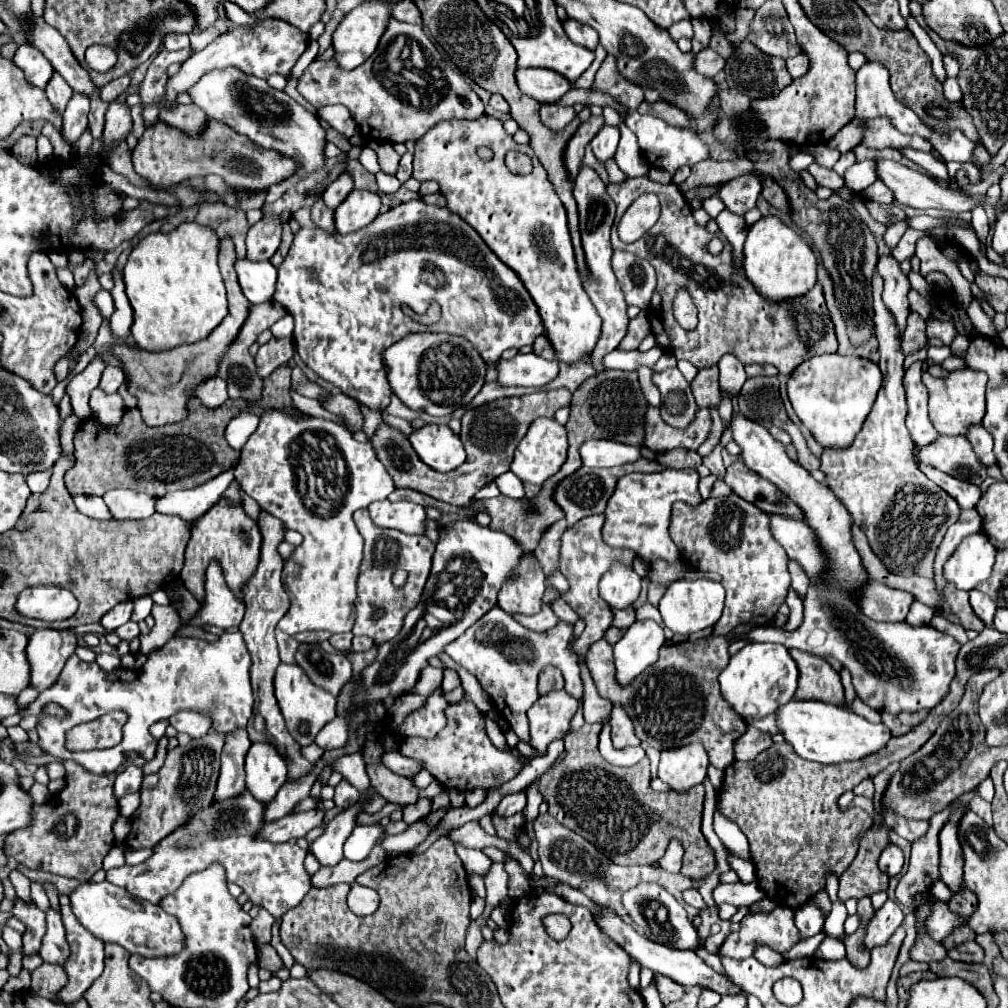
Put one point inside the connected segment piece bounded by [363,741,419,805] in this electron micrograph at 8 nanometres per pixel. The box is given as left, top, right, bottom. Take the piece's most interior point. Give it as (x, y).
(396, 789)

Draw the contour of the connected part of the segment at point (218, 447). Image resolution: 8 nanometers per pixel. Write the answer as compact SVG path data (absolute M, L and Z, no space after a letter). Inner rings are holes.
M281 365L277 367L271 377L265 378L265 391L263 391L263 401L259 403L249 403L249 401L235 401L229 398L229 403L223 403L217 409L209 409L205 407L199 399L189 399L189 419L185 419L185 423L175 423L175 425L165 425L165 427L147 427L141 419L139 409L127 409L123 415L121 425L115 431L107 431L103 427L99 427L93 419L85 421L79 425L77 433L75 433L75 465L65 473L65 487L71 495L105 495L109 489L117 489L117 487L125 487L125 489L135 489L135 491L143 491L151 497L157 499L157 495L153 495L153 491L161 491L161 495L169 493L169 491L177 491L177 483L205 483L213 477L217 477L221 471L227 471L231 467L235 467L241 459L239 451L233 451L229 447L229 443L225 441L223 433L225 427L229 425L229 421L233 417L237 417L239 413L251 411L255 415L261 415L267 409L281 409L281 411L293 411L293 417L299 415L299 411L295 409L293 401L291 401L291 367L289 365Z

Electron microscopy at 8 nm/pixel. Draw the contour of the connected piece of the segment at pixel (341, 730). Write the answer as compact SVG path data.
M339 715L319 731L315 743L321 749L339 749L345 747L347 737L349 737L349 717Z

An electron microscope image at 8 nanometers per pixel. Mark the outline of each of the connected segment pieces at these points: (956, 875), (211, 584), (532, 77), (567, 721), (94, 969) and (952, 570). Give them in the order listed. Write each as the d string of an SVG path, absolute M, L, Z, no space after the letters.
M959 809L951 815L949 823L941 829L941 835L939 835L939 843L941 843L941 859L939 859L939 871L941 871L941 881L951 889L951 893L959 893L963 889L963 855L961 855L961 845L957 841L957 819L961 819L961 811L965 809Z
M213 561L207 569L207 581L205 581L205 601L201 609L195 613L195 617L189 621L195 627L201 627L205 623L217 625L221 629L237 627L243 619L245 605L235 599L235 595L229 591L221 567L217 561Z
M517 69L515 79L519 89L535 101L553 103L571 89L571 83L565 83L561 75L545 69Z
M551 691L537 699L537 703L527 711L529 745L537 751L537 755L547 753L551 741L563 739L565 733L571 731L571 719L577 709L577 699L569 697L565 691Z
M61 895L59 901L61 901L63 925L67 929L67 941L71 947L71 955L63 965L63 969L69 975L69 981L59 991L59 997L65 1003L75 1003L103 973L103 941L97 939L91 931L87 931L81 923L77 923L69 907L67 895Z
M985 533L969 535L945 563L945 579L959 589L971 591L977 583L989 579L995 553L997 549L989 543Z

